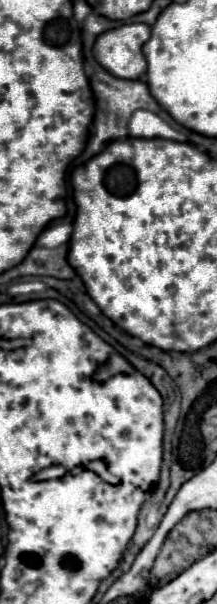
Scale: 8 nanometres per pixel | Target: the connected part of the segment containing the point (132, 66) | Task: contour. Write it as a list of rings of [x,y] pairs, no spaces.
[[[127,23],[101,33],[95,41],[95,59],[113,75],[121,79],[141,79],[147,71],[147,61],[141,47],[151,35],[145,23]]]

